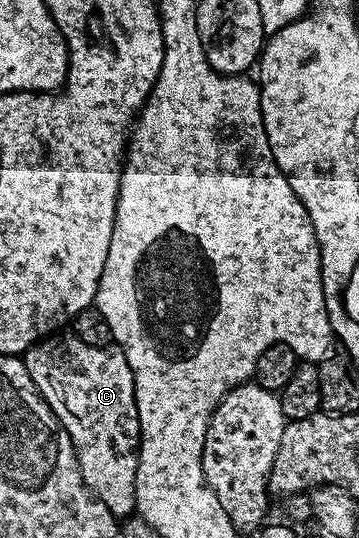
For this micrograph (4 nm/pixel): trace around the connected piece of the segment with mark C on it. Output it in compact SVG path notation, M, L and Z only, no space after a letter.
M52 335L39 340L22 354L25 367L33 379L33 383L39 388L39 393L47 400L47 405L54 411L56 419L63 430L69 435L69 439L75 448L75 458L79 461L79 470L83 476L83 482L91 488L96 497L100 497L109 507L109 511L114 513L116 518L126 519L136 512L135 508L135 476L139 471L139 420L137 419L137 399L135 398L135 384L133 383L133 371L125 359L122 349L118 347L95 347L83 343L81 339L74 335L59 337L63 335Z

